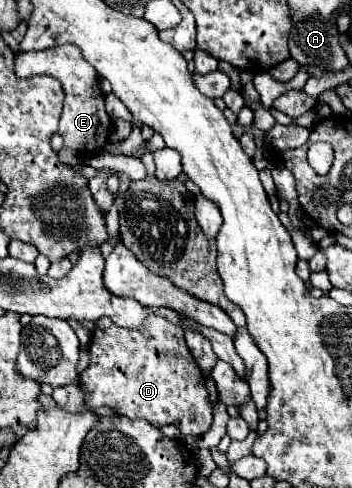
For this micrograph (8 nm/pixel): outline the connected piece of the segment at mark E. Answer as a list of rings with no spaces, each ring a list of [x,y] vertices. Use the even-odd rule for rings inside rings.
[[[66,44],[66,46],[54,46],[54,48],[46,48],[46,50],[38,50],[38,52],[16,54],[16,76],[30,78],[36,74],[46,74],[46,76],[58,78],[66,92],[64,112],[60,116],[60,128],[58,128],[58,134],[64,140],[64,148],[76,150],[80,154],[104,150],[108,136],[112,132],[112,120],[104,108],[104,94],[98,88],[98,84],[100,84],[98,74],[84,60],[80,48]]]

